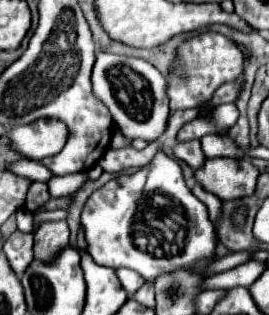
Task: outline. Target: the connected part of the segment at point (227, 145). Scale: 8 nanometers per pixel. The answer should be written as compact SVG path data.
M205 135L199 141L201 141L201 149L205 157L235 157L235 159L243 157L243 151L229 137Z

